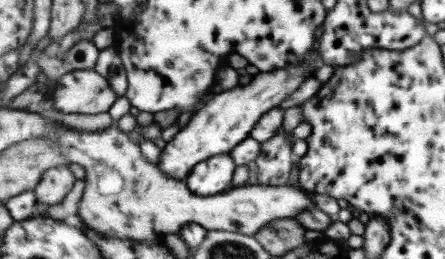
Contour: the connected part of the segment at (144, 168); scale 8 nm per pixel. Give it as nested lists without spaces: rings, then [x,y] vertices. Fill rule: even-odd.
[[[116,125],[97,132],[84,132],[71,128],[58,131],[56,134],[52,138],[47,136],[46,139],[59,144],[70,165],[79,163],[87,171],[85,187],[79,203],[80,217],[90,229],[116,237],[116,239],[132,239],[138,243],[161,243],[165,235],[170,235],[170,233],[180,235],[182,228],[188,223],[198,223],[208,230],[239,231],[244,235],[254,236],[259,229],[270,224],[271,221],[298,217],[300,213],[306,213],[308,209],[316,207],[312,193],[304,190],[300,185],[296,187],[292,185],[242,185],[210,197],[196,195],[188,189],[186,179],[177,180],[170,175],[164,175],[160,167],[144,156],[141,145],[135,143],[128,133],[121,131]]]

